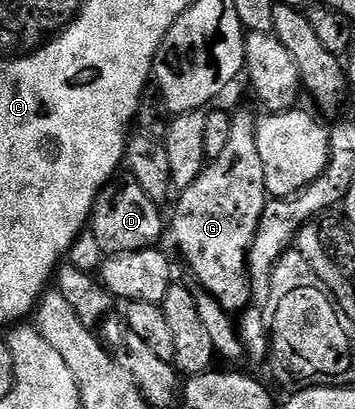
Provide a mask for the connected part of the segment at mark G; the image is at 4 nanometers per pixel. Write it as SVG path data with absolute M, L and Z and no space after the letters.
M246 110L233 111L230 123L232 132L228 132L228 144L220 156L209 159L208 165L202 170L201 176L189 188L177 195L178 207L174 210L174 219L169 219L168 234L174 237L182 258L188 269L194 273L201 289L210 294L231 312L241 312L249 305L250 282L246 255L250 253L250 245L254 239L256 228L260 222L260 212L264 212L268 195L264 184L264 164L260 160L260 148L256 148L255 115Z

